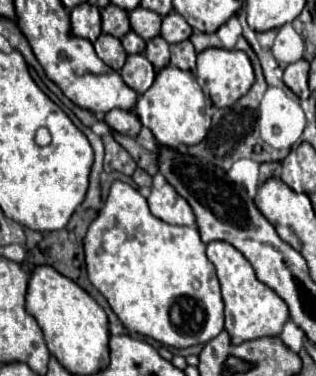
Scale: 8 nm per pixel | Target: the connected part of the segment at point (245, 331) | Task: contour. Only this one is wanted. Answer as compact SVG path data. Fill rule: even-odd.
M211 242L207 244L207 258L215 266L221 284L225 302L225 330L231 334L231 342L241 344L247 340L281 334L283 324L289 318L287 304L267 284L257 280L255 270L245 260L245 256L227 242Z

